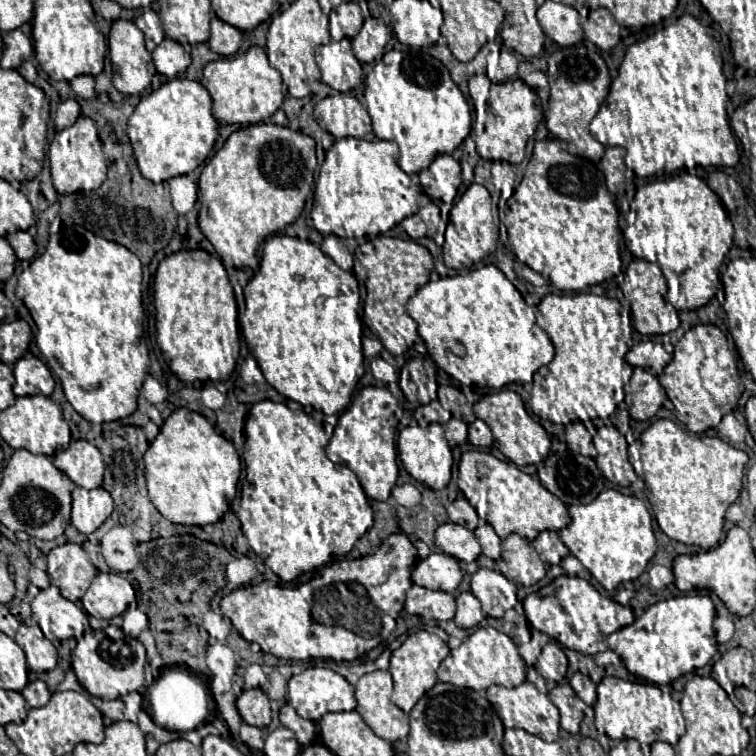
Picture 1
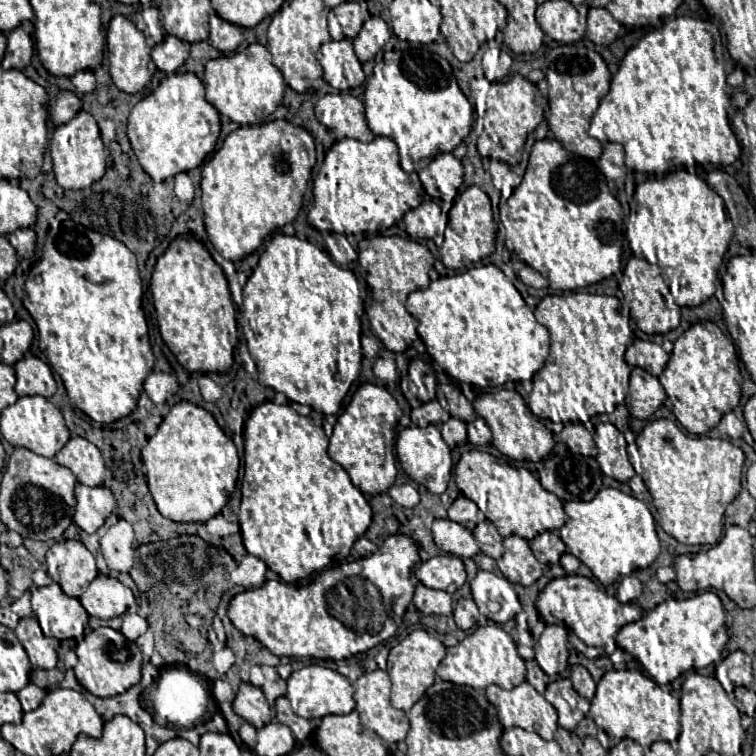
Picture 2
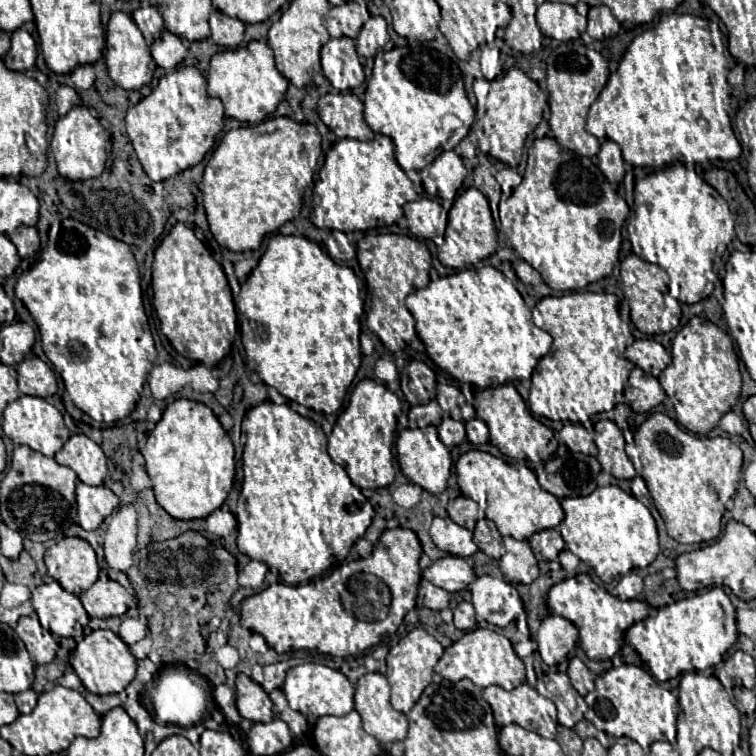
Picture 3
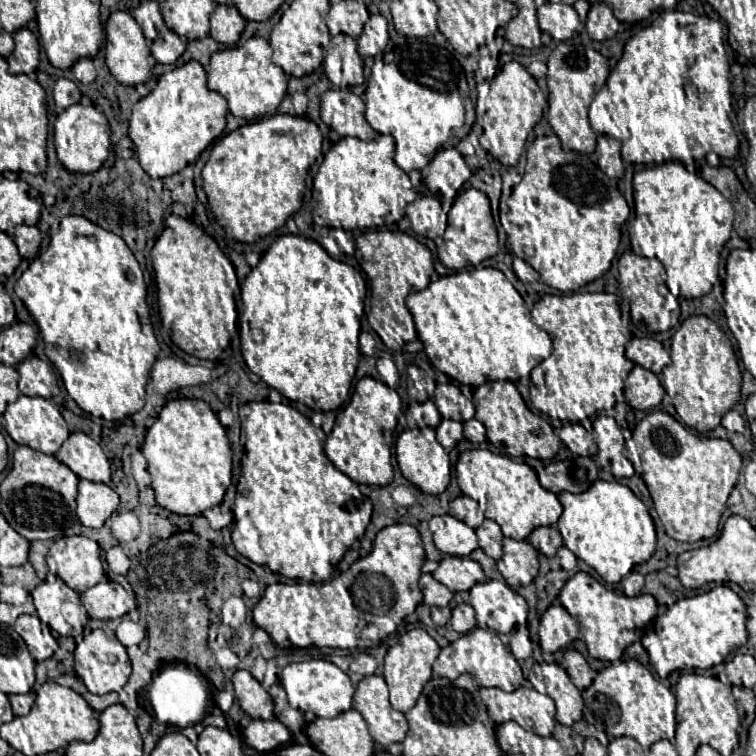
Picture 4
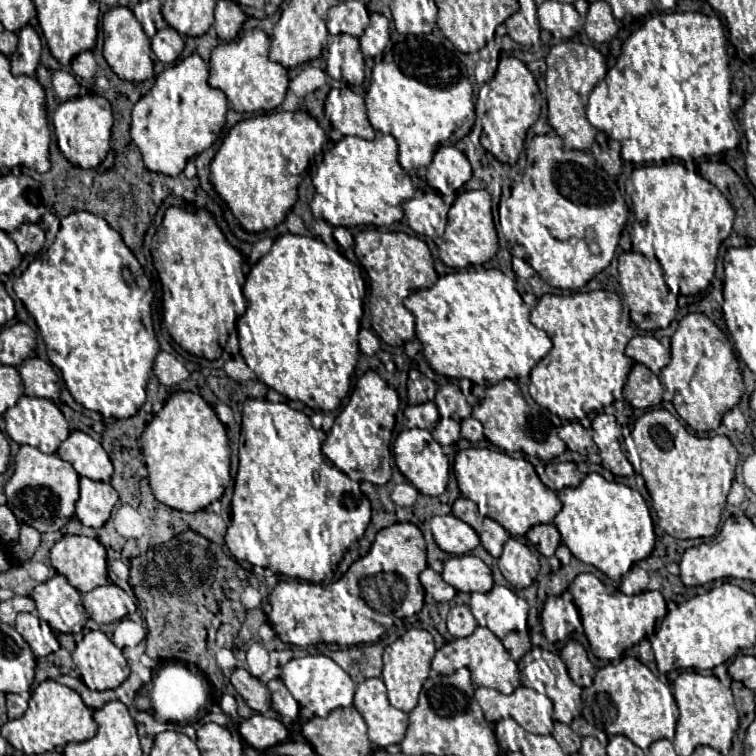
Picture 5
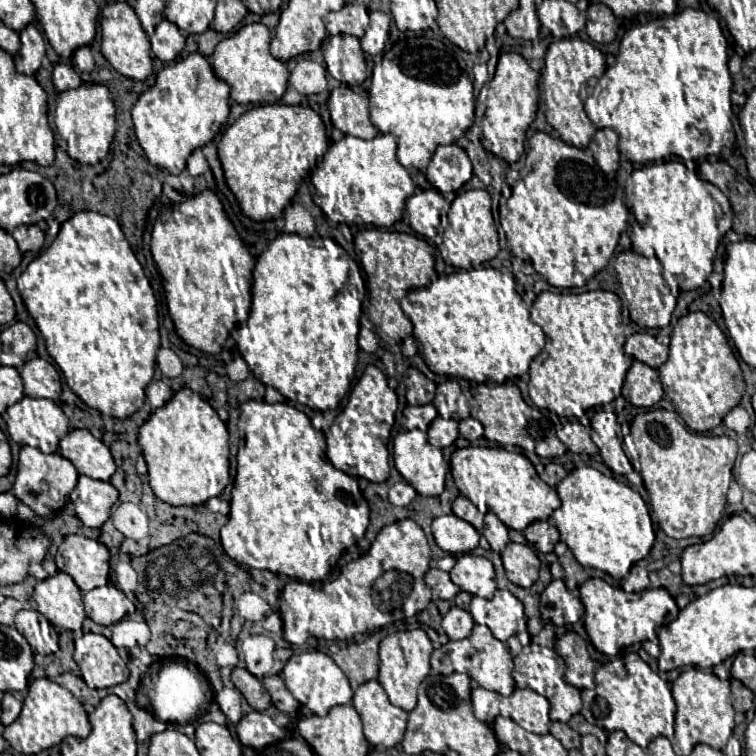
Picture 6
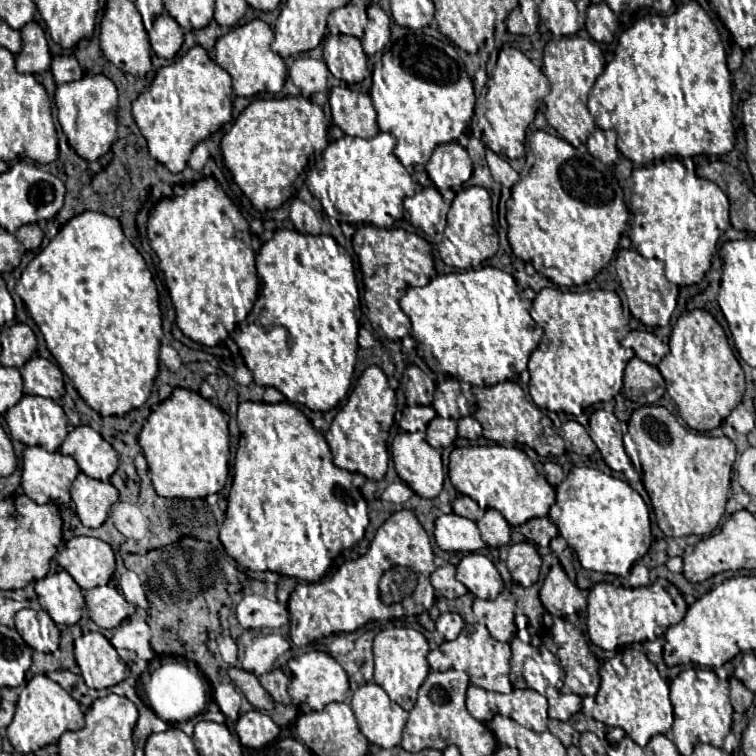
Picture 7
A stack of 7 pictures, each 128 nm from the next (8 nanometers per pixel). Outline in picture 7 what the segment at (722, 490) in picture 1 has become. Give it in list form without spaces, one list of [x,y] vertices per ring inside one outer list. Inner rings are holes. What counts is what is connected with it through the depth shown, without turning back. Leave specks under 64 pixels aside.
[[[640,406],[628,420],[628,432],[623,436],[623,443],[650,496],[656,522],[666,536],[708,536],[716,530],[724,514],[730,490],[730,470],[736,460],[736,446],[730,438],[714,438],[684,427],[664,406]]]

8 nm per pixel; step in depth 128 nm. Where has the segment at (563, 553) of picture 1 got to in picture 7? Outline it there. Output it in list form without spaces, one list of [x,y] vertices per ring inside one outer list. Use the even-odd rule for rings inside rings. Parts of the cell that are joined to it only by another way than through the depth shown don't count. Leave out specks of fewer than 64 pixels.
[[[532,518],[520,526],[520,532],[528,542],[546,548],[554,536],[558,536],[558,528],[550,522],[550,518]]]

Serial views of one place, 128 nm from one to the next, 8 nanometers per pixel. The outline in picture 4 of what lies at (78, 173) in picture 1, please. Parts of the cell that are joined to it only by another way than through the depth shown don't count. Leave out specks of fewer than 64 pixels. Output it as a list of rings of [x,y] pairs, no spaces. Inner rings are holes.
[[[72,104],[62,110],[54,122],[54,144],[58,152],[58,160],[70,172],[96,172],[110,152],[110,126],[104,116],[94,106]]]

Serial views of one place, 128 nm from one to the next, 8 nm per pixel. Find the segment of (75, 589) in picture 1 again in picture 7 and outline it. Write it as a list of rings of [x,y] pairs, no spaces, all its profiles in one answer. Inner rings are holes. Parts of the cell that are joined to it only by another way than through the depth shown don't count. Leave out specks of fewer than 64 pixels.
[[[74,536],[64,542],[56,560],[82,590],[108,584],[116,570],[110,544],[88,536]]]

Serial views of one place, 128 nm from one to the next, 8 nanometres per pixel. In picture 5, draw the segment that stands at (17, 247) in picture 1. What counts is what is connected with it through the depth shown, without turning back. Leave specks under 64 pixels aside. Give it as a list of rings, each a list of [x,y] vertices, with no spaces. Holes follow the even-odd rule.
[[[22,224],[12,234],[12,240],[22,255],[37,255],[44,246],[44,230],[38,224]]]

